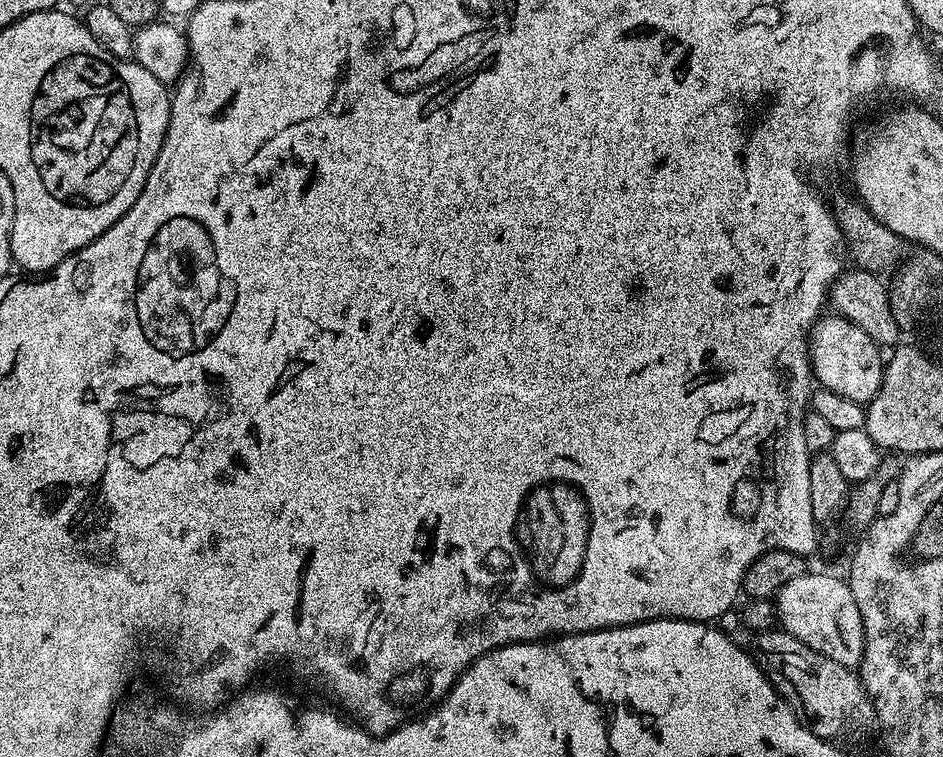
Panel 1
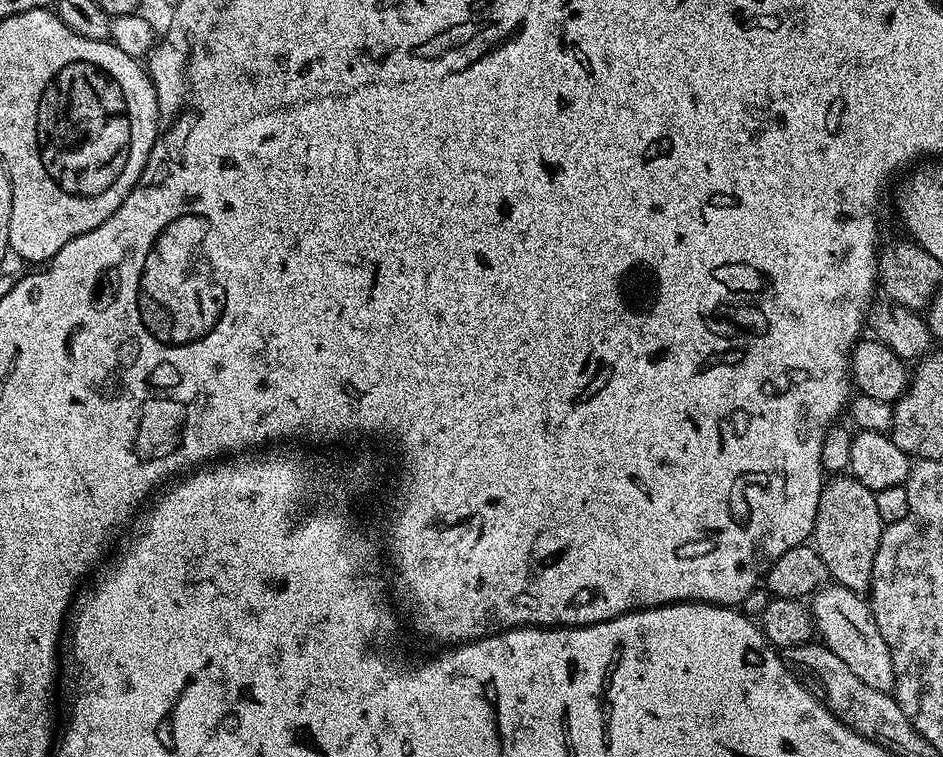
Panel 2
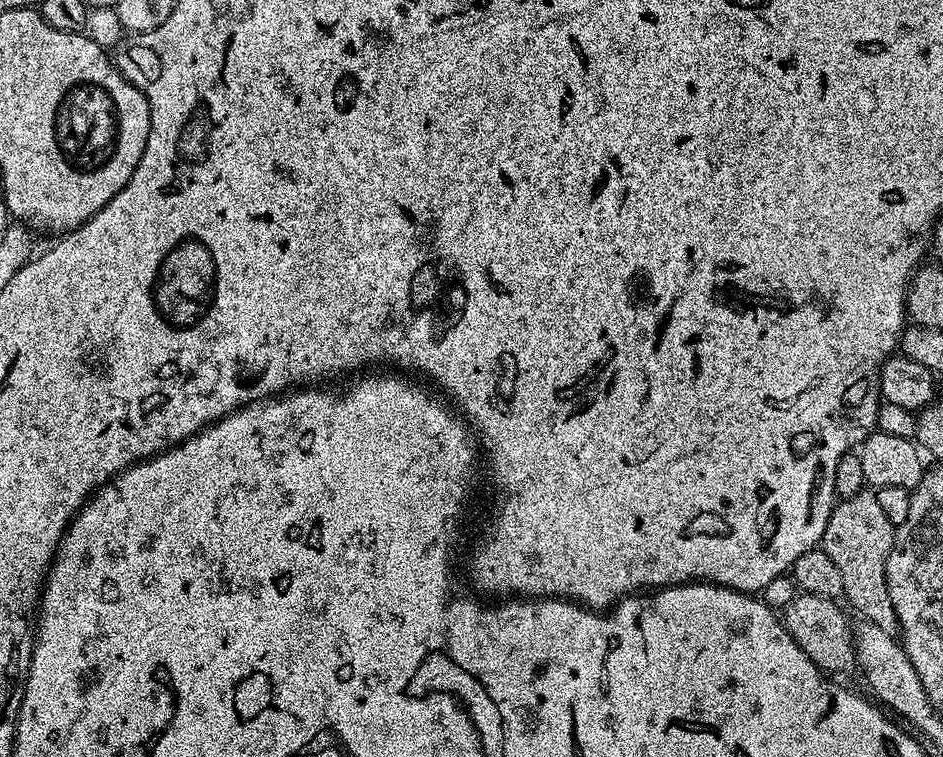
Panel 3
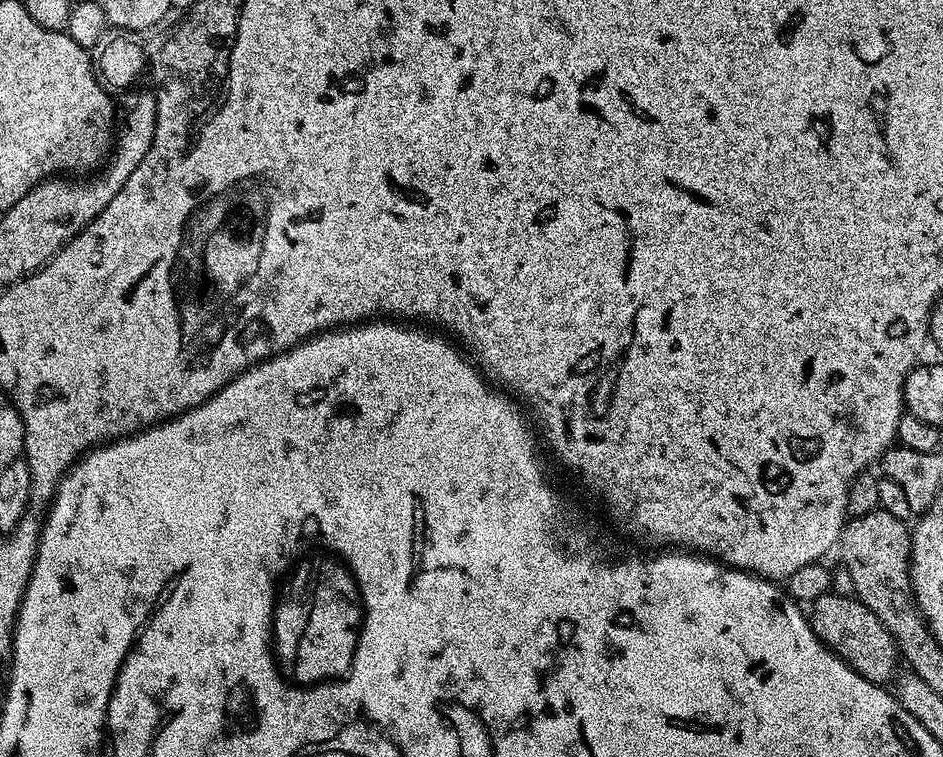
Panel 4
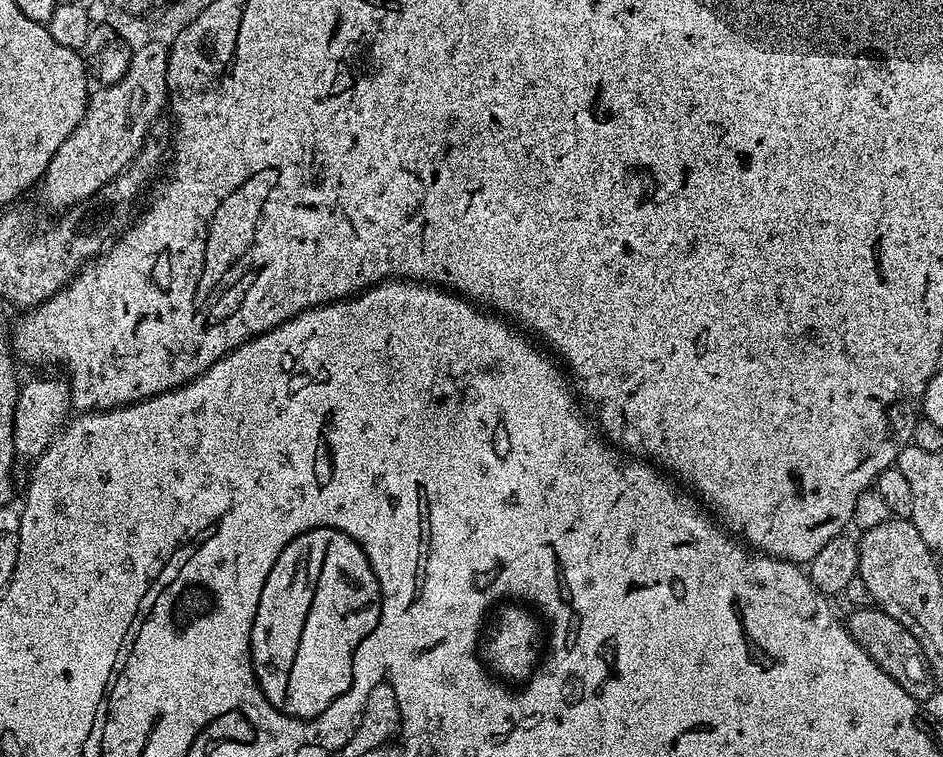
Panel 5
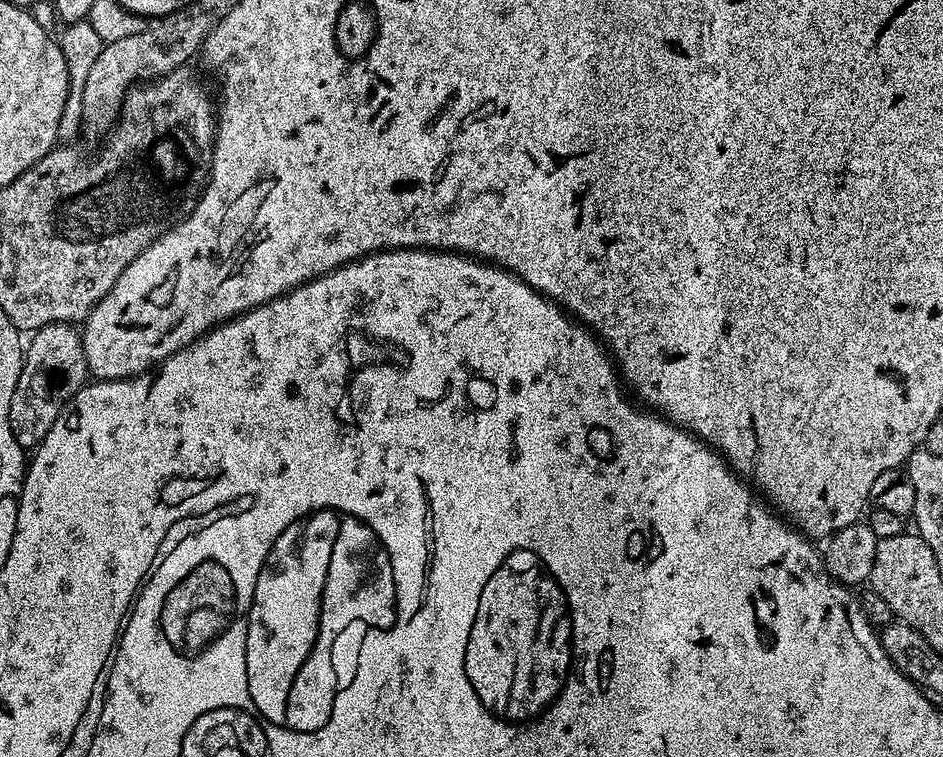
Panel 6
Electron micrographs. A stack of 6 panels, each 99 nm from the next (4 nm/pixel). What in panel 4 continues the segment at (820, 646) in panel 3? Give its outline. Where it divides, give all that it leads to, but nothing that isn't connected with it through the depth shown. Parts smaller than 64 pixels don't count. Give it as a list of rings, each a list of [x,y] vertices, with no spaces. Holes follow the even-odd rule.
[[[827,592],[811,603],[808,617],[816,636],[829,649],[848,661],[848,665],[856,673],[881,686],[893,681],[896,666],[900,664],[898,648],[885,624],[879,622],[878,616],[864,603],[854,596],[844,597]]]

